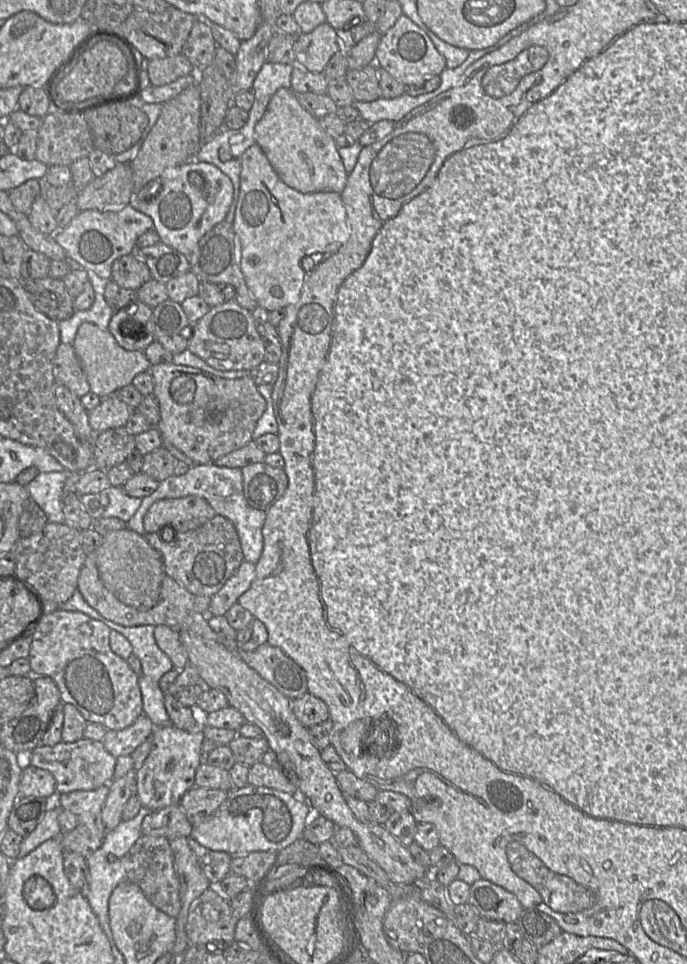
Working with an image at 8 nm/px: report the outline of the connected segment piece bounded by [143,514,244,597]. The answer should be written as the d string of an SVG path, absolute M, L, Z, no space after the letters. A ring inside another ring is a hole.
M216 514L200 527L181 532L144 533L149 544L162 556L165 575L173 578L194 596L213 596L244 561L241 543L233 523Z

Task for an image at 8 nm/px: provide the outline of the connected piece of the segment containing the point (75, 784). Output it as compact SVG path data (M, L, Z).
M82 738L75 742L60 742L54 746L39 745L29 758L29 765L49 771L56 780L57 794L76 790L95 790L113 780L117 758L109 753L101 741Z

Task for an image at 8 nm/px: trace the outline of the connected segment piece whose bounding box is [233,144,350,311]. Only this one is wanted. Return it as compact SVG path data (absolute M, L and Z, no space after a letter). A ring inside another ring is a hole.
M259 145L250 146L241 157L240 188L233 220L241 243L240 267L258 306L268 311L296 304L308 274L327 258L337 254L350 238L350 227L341 194L302 193L286 185L275 172Z

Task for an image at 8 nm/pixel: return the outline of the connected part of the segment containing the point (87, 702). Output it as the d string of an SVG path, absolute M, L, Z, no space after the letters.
M57 609L39 614L32 630L32 642L28 655L33 676L48 676L56 683L63 704L72 704L87 722L99 723L111 730L122 730L130 726L142 713L142 694L138 675L127 661L115 654L109 644L111 628L78 611Z

